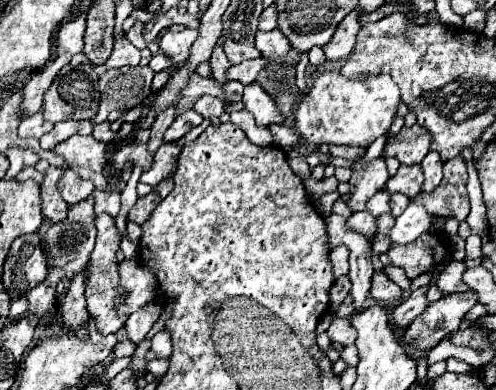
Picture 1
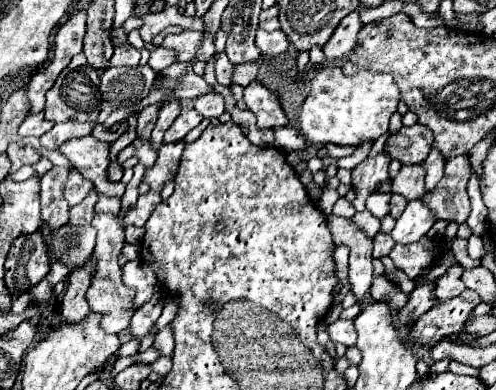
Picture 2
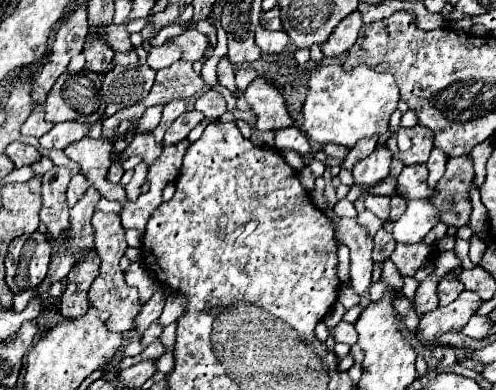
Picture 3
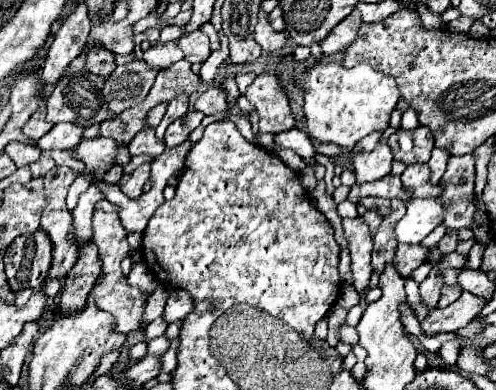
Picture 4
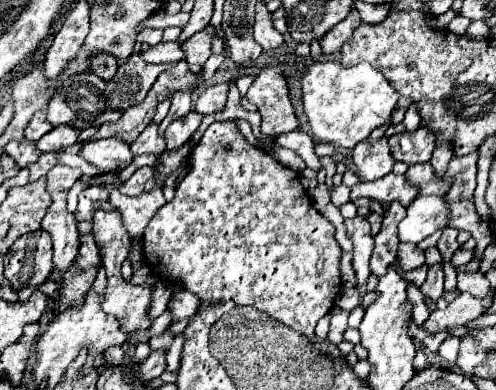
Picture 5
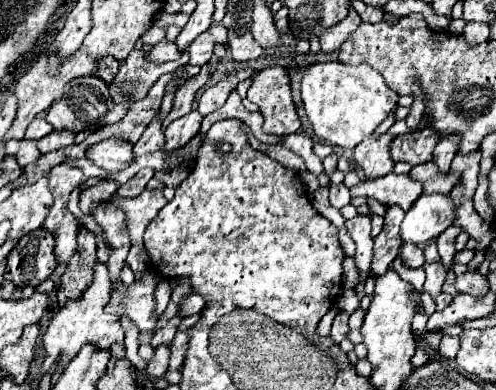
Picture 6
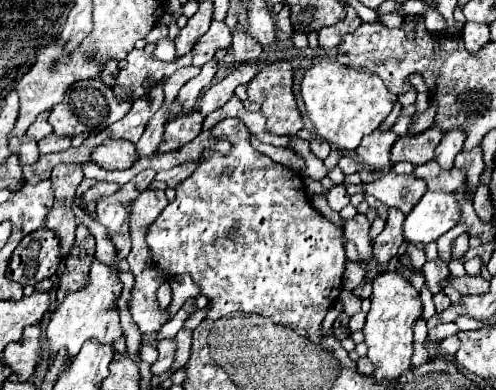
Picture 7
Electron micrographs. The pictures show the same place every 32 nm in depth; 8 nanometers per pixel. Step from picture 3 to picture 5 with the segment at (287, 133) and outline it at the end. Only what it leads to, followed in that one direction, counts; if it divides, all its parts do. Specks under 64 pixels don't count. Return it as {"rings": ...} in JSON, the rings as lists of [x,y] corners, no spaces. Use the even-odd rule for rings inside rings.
{"rings":[[[294,130],[294,132],[290,132],[290,134],[282,134],[282,136],[276,138],[276,144],[284,146],[284,148],[290,148],[290,150],[294,150],[298,156],[302,156],[304,162],[306,162],[306,166],[308,166],[310,170],[318,172],[318,170],[322,168],[318,156],[314,154],[314,140],[312,140],[312,136],[306,134],[304,130]]]}

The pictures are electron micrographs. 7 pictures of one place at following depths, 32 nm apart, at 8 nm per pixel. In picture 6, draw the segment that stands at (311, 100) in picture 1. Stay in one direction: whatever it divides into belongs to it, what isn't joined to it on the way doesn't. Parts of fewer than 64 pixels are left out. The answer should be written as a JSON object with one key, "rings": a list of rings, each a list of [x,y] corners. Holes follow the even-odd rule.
{"rings":[[[318,62],[304,72],[302,100],[314,136],[330,146],[352,150],[396,108],[398,94],[384,84],[380,72],[368,68],[366,64],[344,66],[340,62]]]}

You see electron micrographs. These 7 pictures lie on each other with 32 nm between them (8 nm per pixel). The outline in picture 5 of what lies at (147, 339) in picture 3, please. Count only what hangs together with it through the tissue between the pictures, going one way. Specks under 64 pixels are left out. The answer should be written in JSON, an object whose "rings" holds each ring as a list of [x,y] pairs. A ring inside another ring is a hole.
{"rings":[[[166,310],[162,315],[158,316],[158,318],[154,320],[154,324],[152,324],[152,328],[150,328],[150,336],[164,332],[164,328],[168,328],[170,320],[172,320],[172,314]]]}

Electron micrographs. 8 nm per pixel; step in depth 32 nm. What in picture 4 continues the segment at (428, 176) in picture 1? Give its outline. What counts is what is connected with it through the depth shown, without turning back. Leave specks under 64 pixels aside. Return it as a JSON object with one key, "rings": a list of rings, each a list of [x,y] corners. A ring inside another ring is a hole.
{"rings":[[[434,148],[432,150],[432,158],[428,162],[428,166],[432,168],[432,182],[440,182],[442,174],[446,172],[446,164],[448,164],[448,158],[450,158],[450,152],[444,150],[444,148]]]}

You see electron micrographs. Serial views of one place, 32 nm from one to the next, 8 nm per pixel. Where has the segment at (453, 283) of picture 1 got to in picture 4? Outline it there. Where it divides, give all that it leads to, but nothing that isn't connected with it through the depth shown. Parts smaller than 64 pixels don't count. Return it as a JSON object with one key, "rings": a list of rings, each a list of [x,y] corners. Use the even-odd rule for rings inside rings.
{"rings":[[[444,286],[442,288],[442,296],[440,296],[440,302],[438,302],[438,306],[440,308],[444,308],[444,306],[448,306],[450,302],[454,302],[458,296],[460,296],[460,286]]]}

